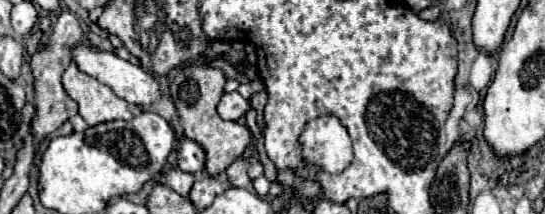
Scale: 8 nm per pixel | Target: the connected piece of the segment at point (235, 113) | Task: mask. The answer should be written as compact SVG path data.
M224 93L218 103L218 115L228 121L240 121L250 109L248 101L240 93Z

